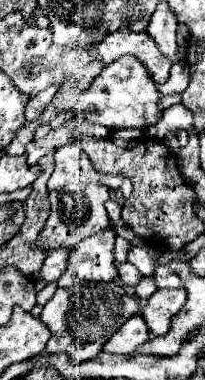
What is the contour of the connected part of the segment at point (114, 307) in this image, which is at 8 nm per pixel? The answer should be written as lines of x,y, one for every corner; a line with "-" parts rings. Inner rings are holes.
116,281
110,283
78,283
68,289
58,289
54,297
44,305
40,319
50,327
52,337
46,345
48,353
68,353
72,363
92,361
102,345
140,311
136,297
130,297

